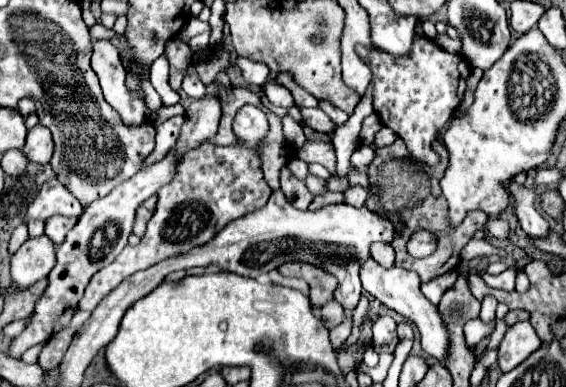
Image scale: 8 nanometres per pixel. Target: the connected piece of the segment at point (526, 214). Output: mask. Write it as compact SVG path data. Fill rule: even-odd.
M512 182L510 194L516 198L516 214L518 214L518 222L520 222L522 230L530 238L546 238L548 236L548 222L534 208L534 190Z

